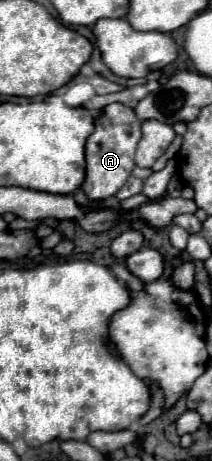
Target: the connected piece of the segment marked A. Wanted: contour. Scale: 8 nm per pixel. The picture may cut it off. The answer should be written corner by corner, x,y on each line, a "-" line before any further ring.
110,103
100,109
94,119
94,133
86,141
86,181
82,185
90,201
102,201
118,193
134,169
136,145
142,137
142,121
136,117
134,109
122,103

